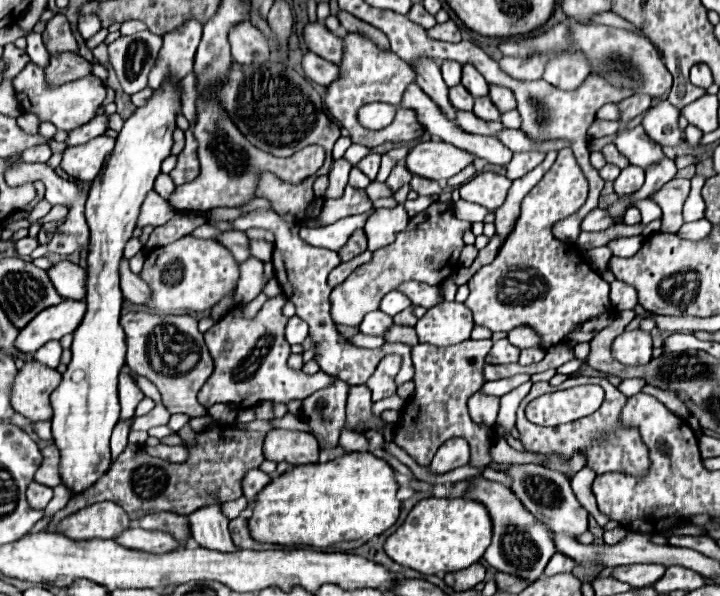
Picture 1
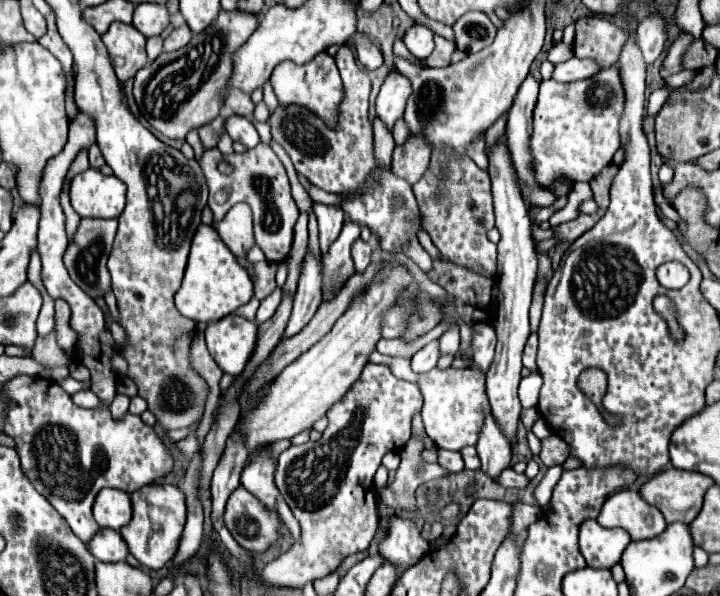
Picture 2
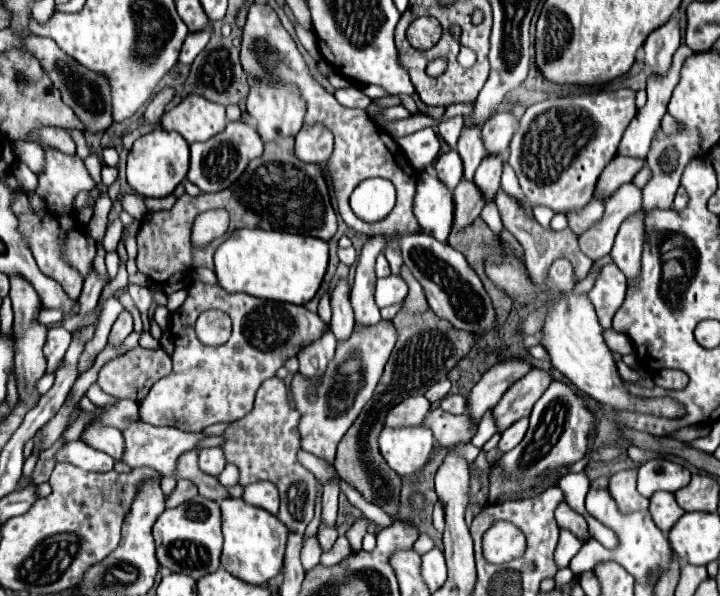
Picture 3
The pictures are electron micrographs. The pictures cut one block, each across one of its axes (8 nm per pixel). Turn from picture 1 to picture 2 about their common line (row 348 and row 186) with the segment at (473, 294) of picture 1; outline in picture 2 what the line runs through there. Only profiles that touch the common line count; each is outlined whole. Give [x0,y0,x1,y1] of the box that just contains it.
[530,66,624,188]

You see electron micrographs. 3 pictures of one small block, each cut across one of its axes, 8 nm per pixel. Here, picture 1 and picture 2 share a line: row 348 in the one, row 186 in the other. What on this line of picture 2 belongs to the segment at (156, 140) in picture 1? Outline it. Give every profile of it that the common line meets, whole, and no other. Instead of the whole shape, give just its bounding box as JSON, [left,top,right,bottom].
[70,168,126,218]

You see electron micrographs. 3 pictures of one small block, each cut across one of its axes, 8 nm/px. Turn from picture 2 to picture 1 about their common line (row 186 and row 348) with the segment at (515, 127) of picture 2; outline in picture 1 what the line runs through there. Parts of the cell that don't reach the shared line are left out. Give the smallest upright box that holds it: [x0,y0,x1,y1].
[518,348,546,366]

